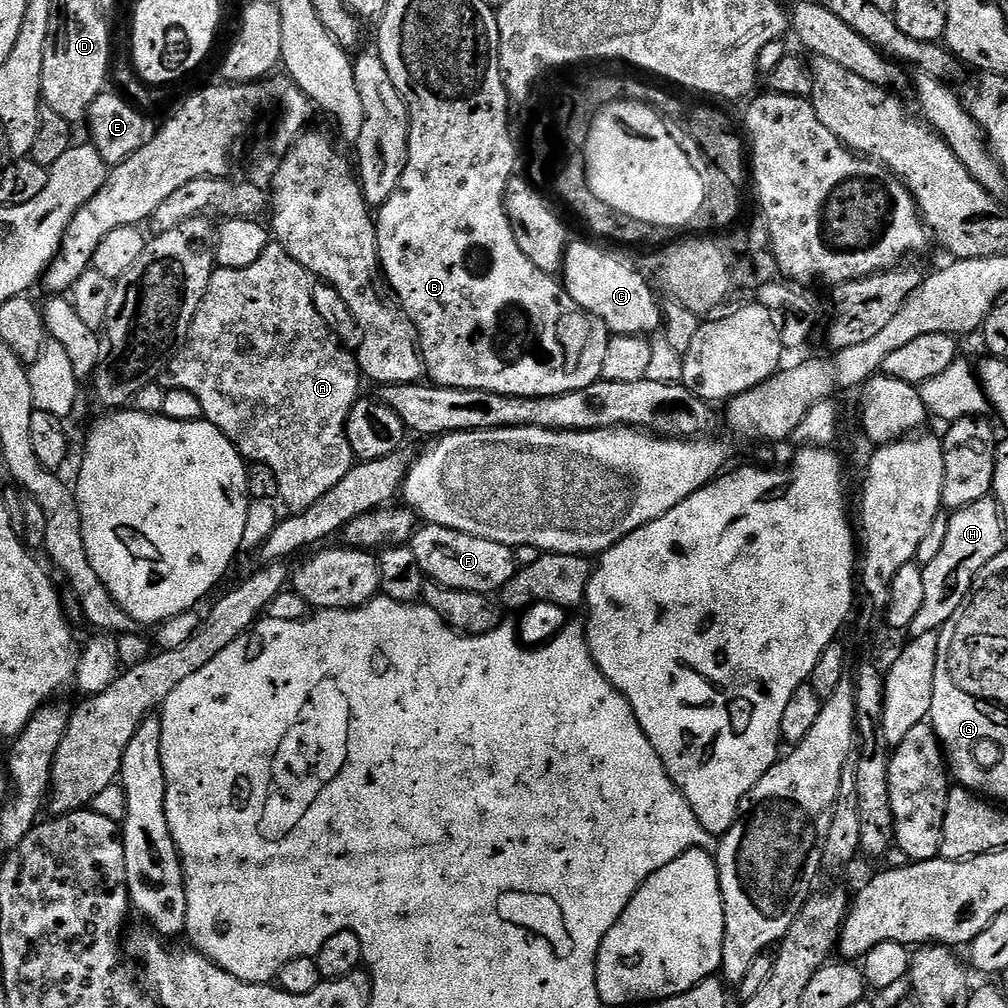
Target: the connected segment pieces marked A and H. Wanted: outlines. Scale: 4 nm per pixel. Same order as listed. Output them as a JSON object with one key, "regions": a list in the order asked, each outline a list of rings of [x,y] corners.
{"regions":[[[[275,242],[269,243],[254,266],[217,267],[188,339],[162,373],[165,389],[177,388],[197,396],[203,419],[218,426],[245,461],[265,464],[278,474],[279,499],[292,514],[314,506],[352,468],[354,457],[346,426],[350,410],[362,396],[360,380],[360,361],[336,339],[316,308],[312,273]]],[[[995,499],[979,500],[965,508],[957,508],[948,516],[946,542],[934,562],[923,565],[926,582],[926,599],[918,610],[910,629],[912,636],[931,632],[939,633],[945,622],[962,606],[965,596],[972,589],[976,576],[995,556],[1005,551],[1005,517],[1000,515],[1000,505]]]]}

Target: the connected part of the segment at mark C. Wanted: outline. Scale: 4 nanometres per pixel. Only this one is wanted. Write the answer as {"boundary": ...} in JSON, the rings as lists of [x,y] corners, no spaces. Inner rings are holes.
{"boundary":[[[573,239],[566,251],[564,251],[564,266],[562,269],[562,283],[565,290],[570,294],[570,298],[574,298],[574,302],[578,302],[578,306],[583,308],[585,312],[590,316],[595,316],[598,320],[604,321],[605,328],[608,329],[609,333],[618,335],[618,336],[642,336],[647,337],[649,334],[653,333],[655,330],[659,329],[662,324],[662,304],[656,299],[658,299],[657,293],[654,291],[651,284],[648,283],[647,280],[644,279],[643,276],[640,275],[639,271],[635,267],[632,268],[628,264],[623,264],[622,261],[619,260],[616,256],[611,256],[608,252],[603,252],[602,249],[599,248],[601,245],[599,243],[596,244],[587,244],[584,240],[576,240]]]}

